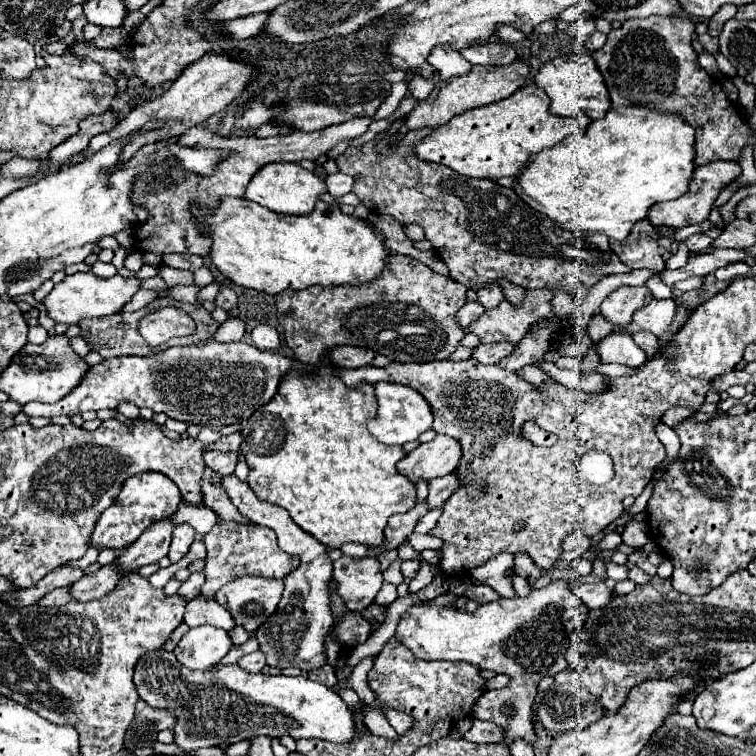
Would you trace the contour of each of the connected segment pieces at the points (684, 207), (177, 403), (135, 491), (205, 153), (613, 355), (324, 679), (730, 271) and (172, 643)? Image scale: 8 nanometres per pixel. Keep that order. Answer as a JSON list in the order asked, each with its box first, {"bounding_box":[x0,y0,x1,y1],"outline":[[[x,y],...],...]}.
[{"bounding_box":[647,160,741,228],"outline":[[[717,160],[713,164],[705,164],[701,168],[695,168],[691,180],[689,180],[689,188],[687,194],[683,194],[681,198],[673,200],[673,202],[661,202],[655,204],[653,208],[649,208],[649,216],[647,220],[653,226],[667,226],[667,228],[683,228],[683,226],[691,226],[691,224],[701,224],[703,220],[709,218],[711,206],[715,202],[715,198],[719,196],[719,192],[723,190],[725,184],[729,184],[731,180],[735,180],[741,174],[741,166],[727,162],[727,160]]]},{"bounding_box":[23,338,313,428],"outline":[[[209,338],[199,346],[167,348],[149,356],[109,358],[101,364],[91,366],[77,384],[77,388],[69,392],[69,396],[57,400],[55,404],[27,404],[23,406],[23,412],[29,418],[53,418],[61,414],[75,416],[87,410],[115,410],[121,400],[129,400],[135,402],[139,408],[147,406],[185,424],[219,428],[225,424],[245,422],[257,408],[261,408],[275,396],[279,380],[283,380],[283,376],[293,368],[305,372],[313,370],[307,364],[301,364],[277,352],[257,350],[255,346],[245,342],[225,344]]]},{"bounding_box":[89,472,181,548],"outline":[[[145,472],[135,474],[129,480],[125,480],[117,500],[99,516],[95,530],[89,538],[91,548],[127,548],[133,544],[151,524],[155,524],[161,518],[171,518],[181,504],[179,488],[167,478],[157,472]]]},{"bounding_box":[169,144,227,176],"outline":[[[169,144],[169,150],[185,170],[203,176],[211,176],[215,166],[227,156],[227,152],[221,150],[193,150],[193,148],[181,148],[179,144]]]},{"bounding_box":[597,332,647,368],"outline":[[[611,332],[601,342],[597,342],[597,354],[601,362],[617,362],[635,368],[647,360],[647,356],[641,354],[641,348],[633,344],[631,336],[623,332]]]},{"bounding_box":[309,664,337,688],"outline":[[[325,664],[325,666],[317,668],[317,670],[311,670],[311,672],[309,672],[309,678],[321,678],[321,684],[325,684],[327,688],[333,688],[333,686],[337,684],[335,668],[329,666],[329,664]]]},{"bounding_box":[715,262,751,280],"outline":[[[731,262],[723,268],[717,268],[715,272],[715,278],[717,280],[735,280],[739,276],[747,276],[751,272],[751,268],[745,264],[745,262]]]},{"bounding_box":[161,624,189,650],"outline":[[[181,624],[177,630],[173,630],[173,634],[171,634],[171,636],[169,636],[169,640],[161,646],[161,650],[171,650],[171,648],[175,648],[175,646],[177,646],[177,642],[181,640],[181,636],[183,636],[187,630],[189,630],[189,626],[187,626],[187,624]]]}]

